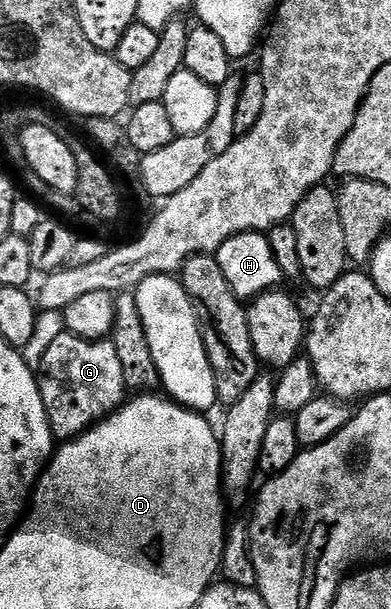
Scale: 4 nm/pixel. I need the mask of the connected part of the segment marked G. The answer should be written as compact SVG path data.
M66 331L57 335L37 367L37 376L49 427L63 443L104 421L124 404L129 393L125 371L121 371L121 358L110 339L90 341Z

